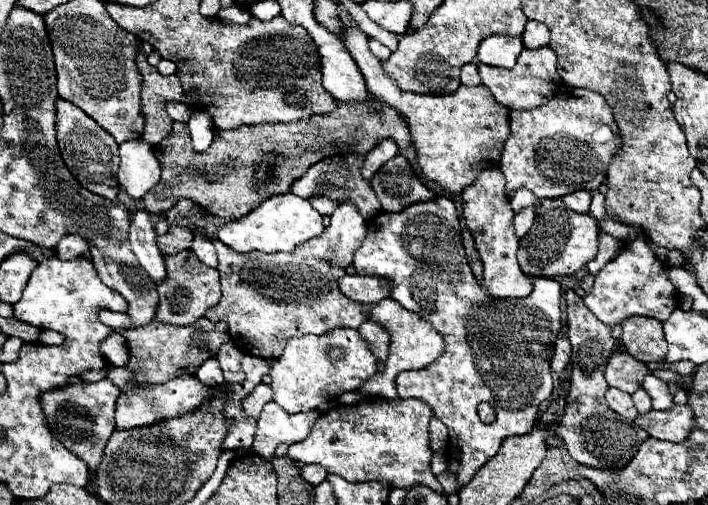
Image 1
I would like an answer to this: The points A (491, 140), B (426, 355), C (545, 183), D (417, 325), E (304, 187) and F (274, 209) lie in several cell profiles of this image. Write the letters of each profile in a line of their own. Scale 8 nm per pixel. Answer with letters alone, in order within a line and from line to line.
A
B D
C
E
F

